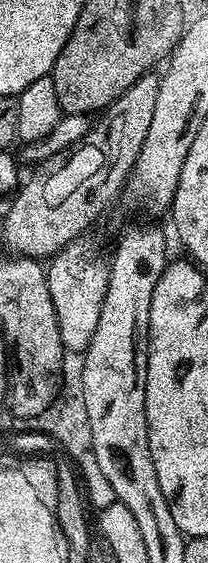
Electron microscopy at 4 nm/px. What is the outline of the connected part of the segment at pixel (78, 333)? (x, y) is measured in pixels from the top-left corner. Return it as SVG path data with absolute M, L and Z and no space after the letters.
M90 237L74 239L49 260L45 272L63 348L67 352L85 352L86 346L92 341L92 333L96 333L96 321L100 321L100 305L104 305L104 293L108 289L110 264L107 256L98 252L97 245Z

